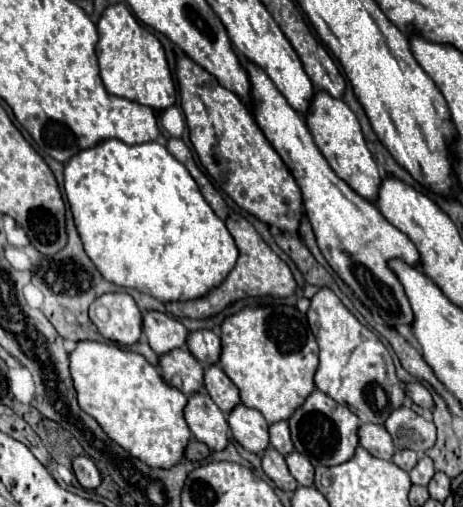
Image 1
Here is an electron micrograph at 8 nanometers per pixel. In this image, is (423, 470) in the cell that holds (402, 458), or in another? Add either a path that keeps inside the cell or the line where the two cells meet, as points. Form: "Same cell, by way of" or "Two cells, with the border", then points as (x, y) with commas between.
Two cells, with the border (409, 473), (413, 469), (413, 466), (418, 462), (419, 454)

